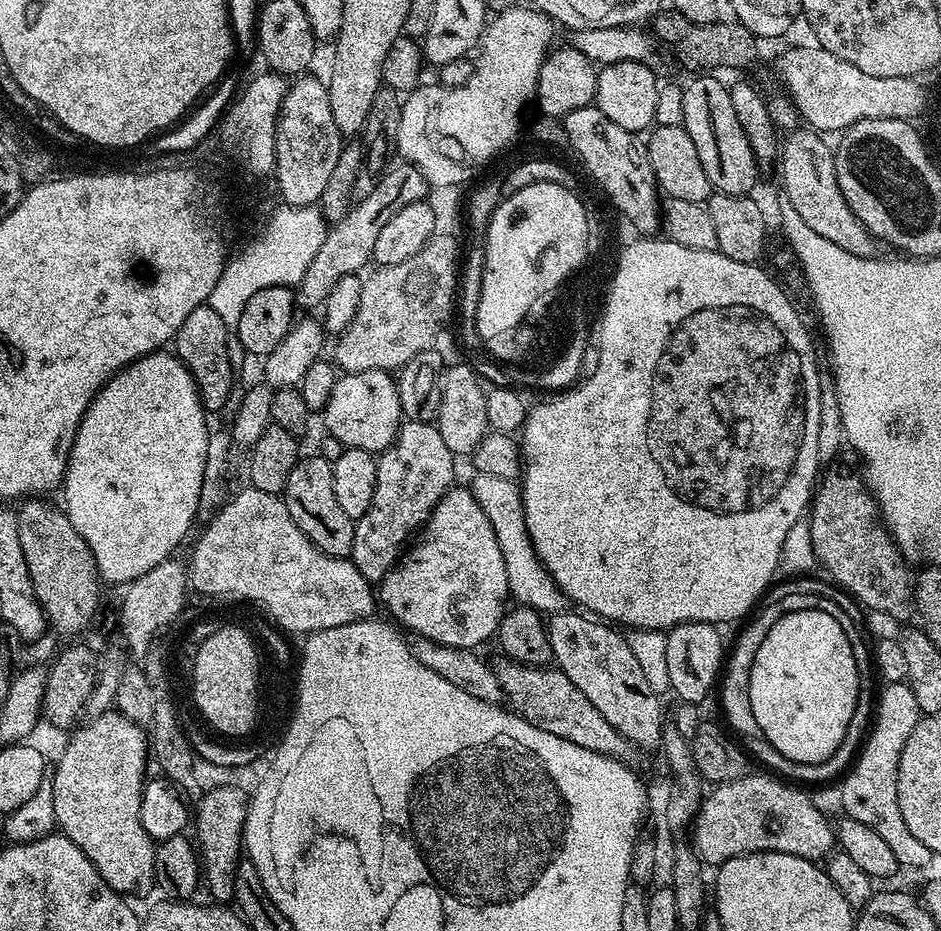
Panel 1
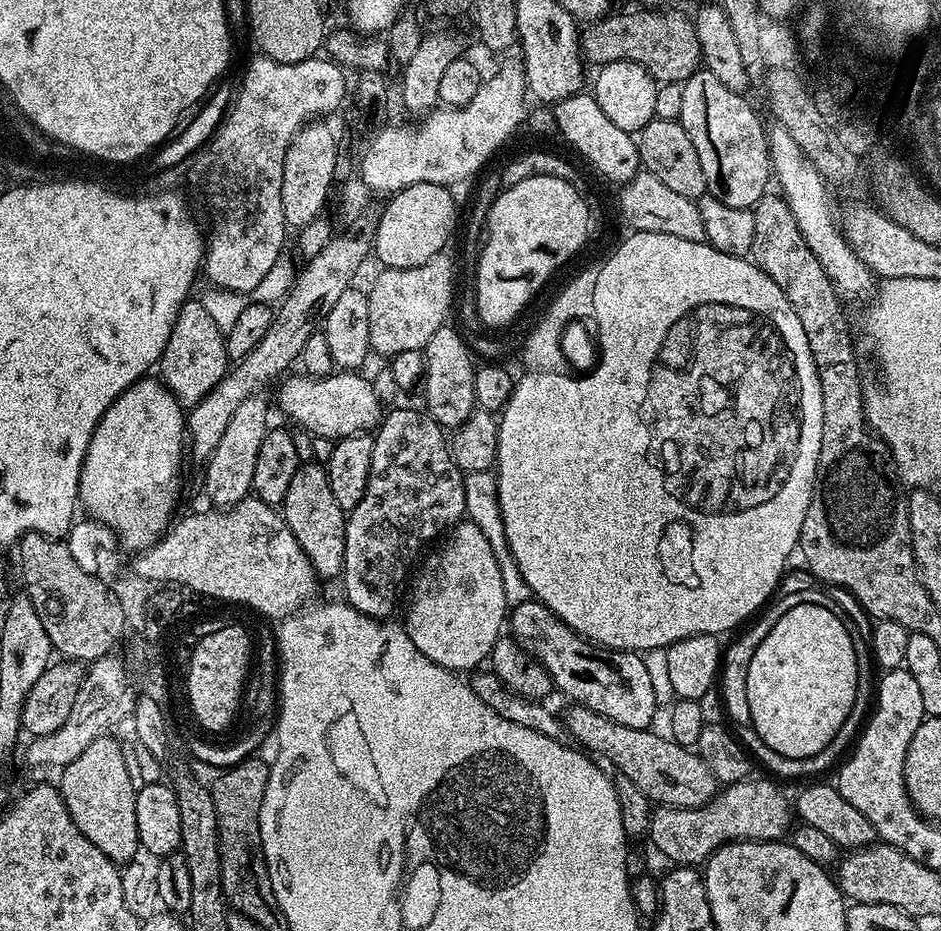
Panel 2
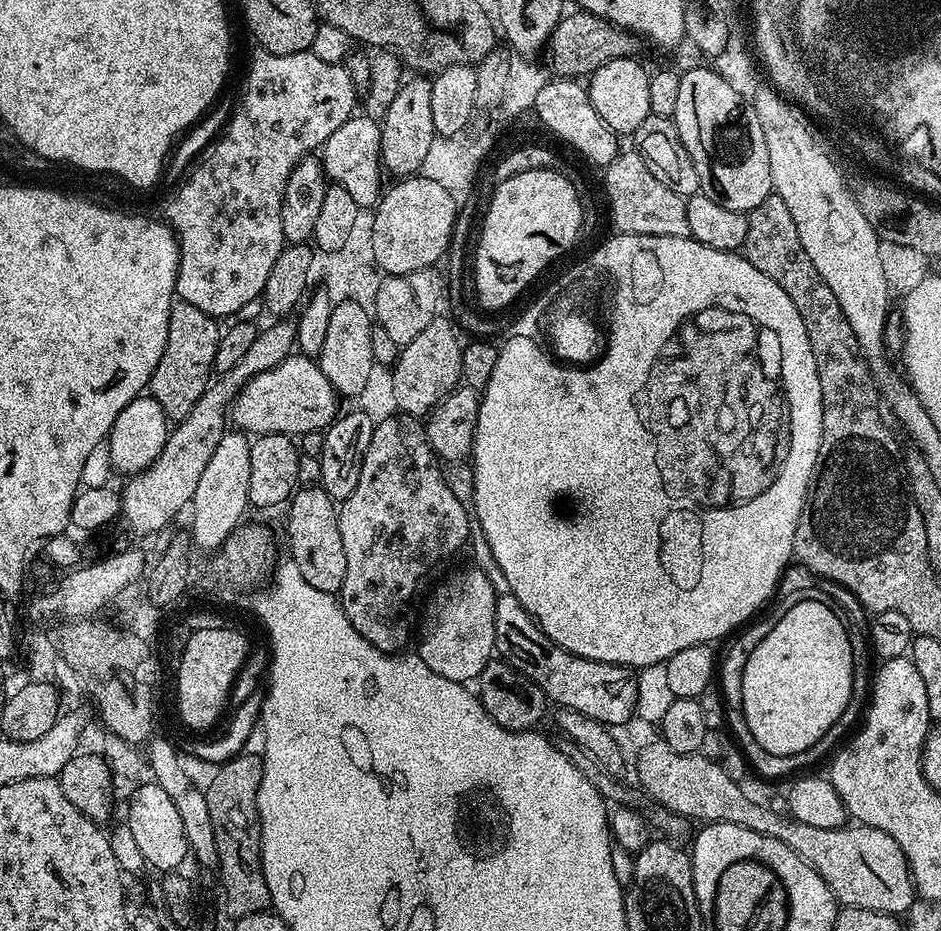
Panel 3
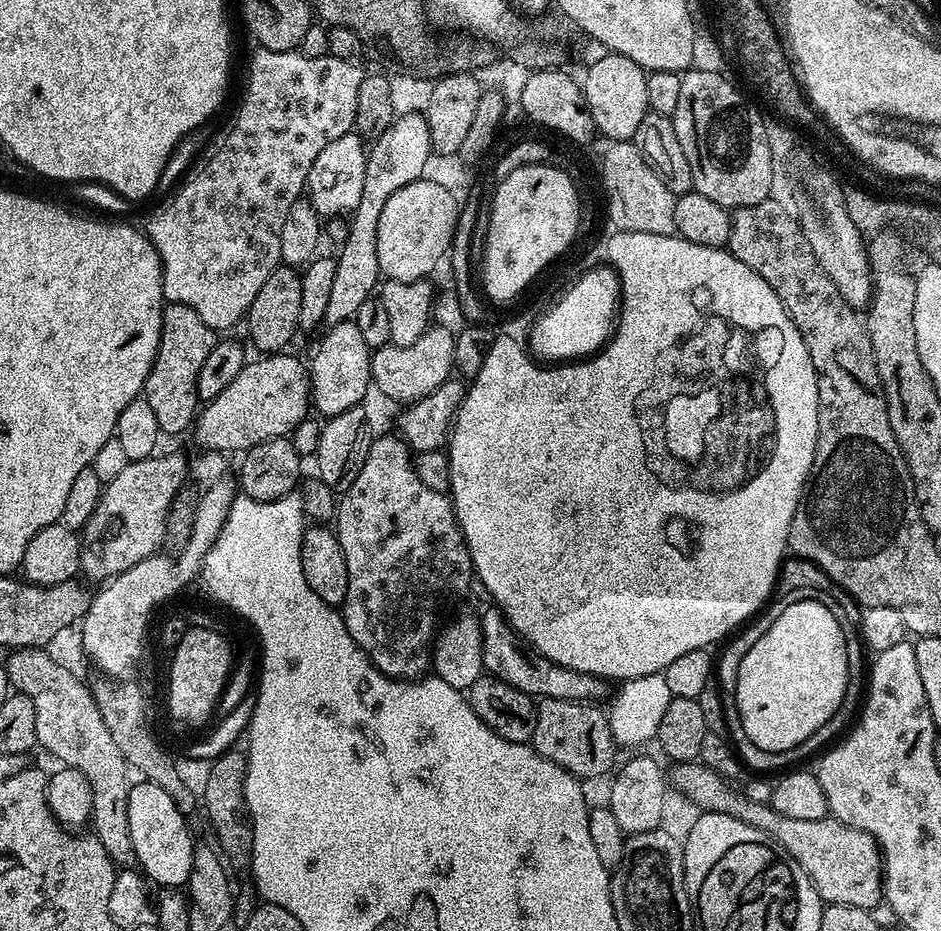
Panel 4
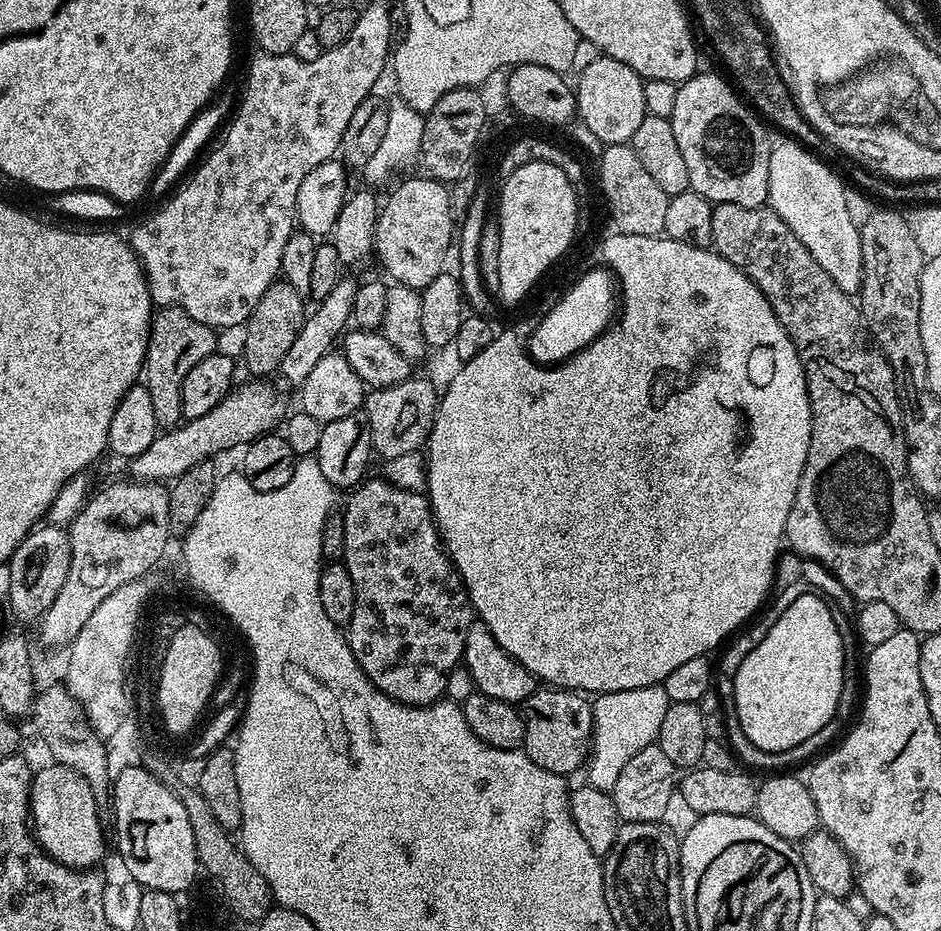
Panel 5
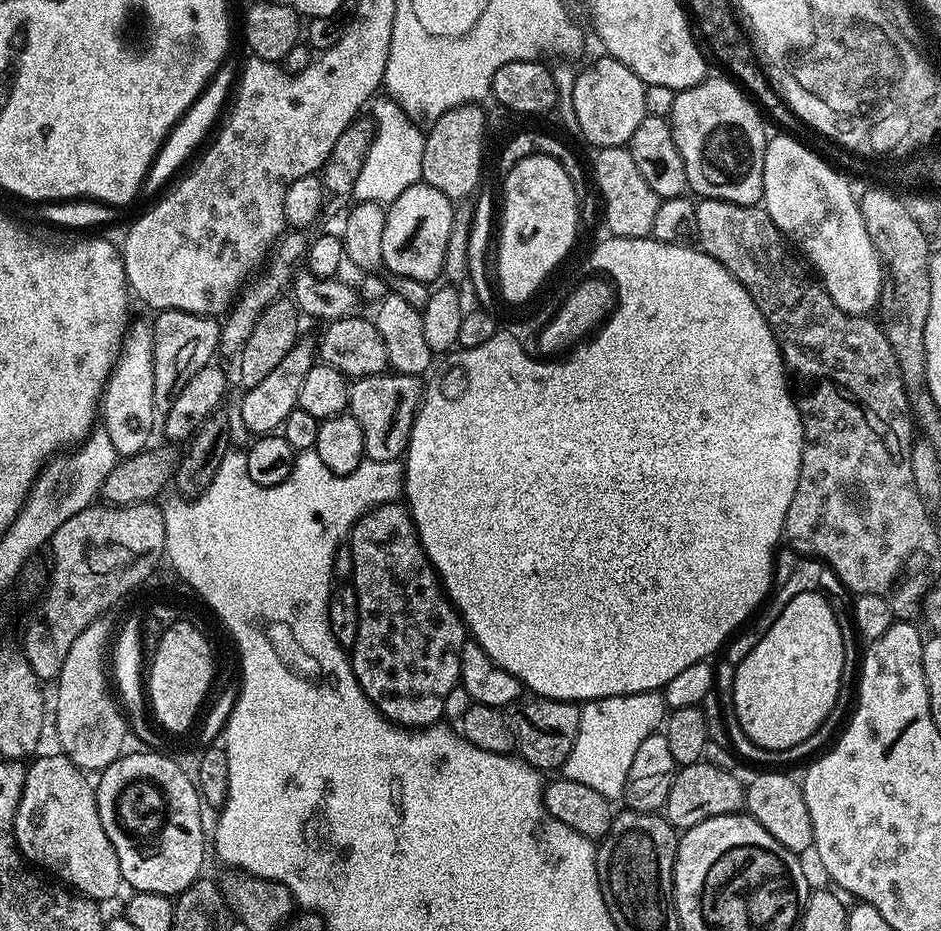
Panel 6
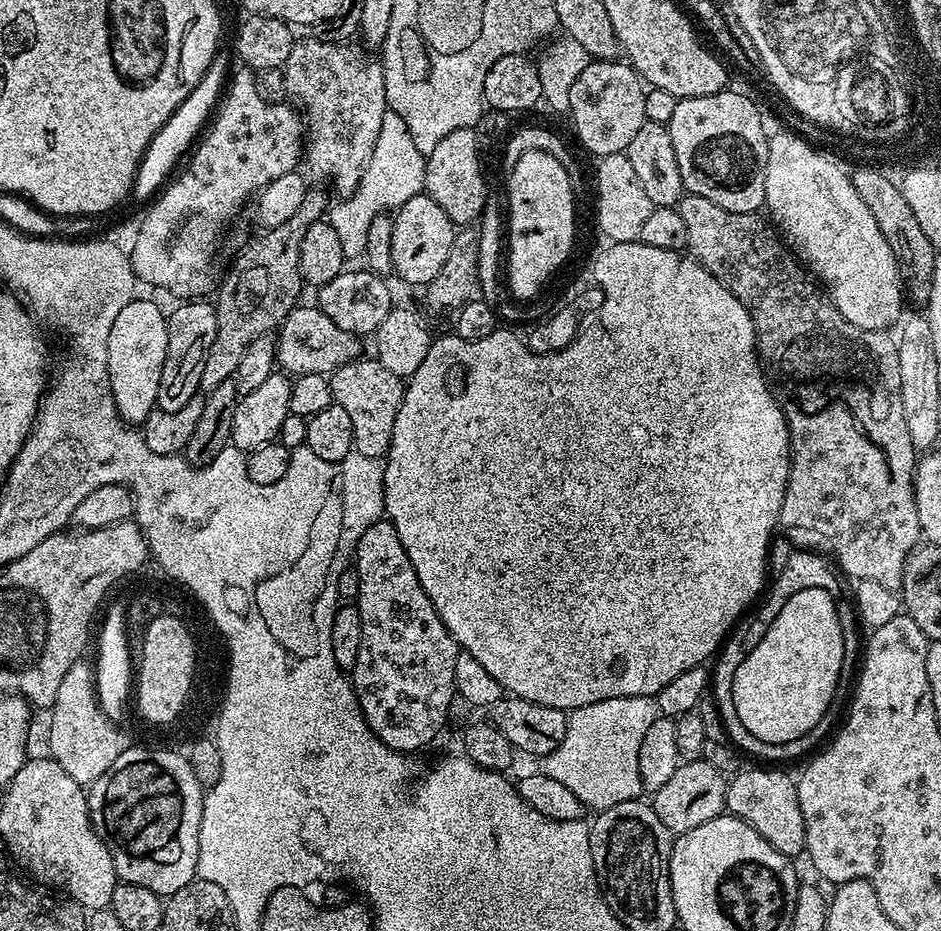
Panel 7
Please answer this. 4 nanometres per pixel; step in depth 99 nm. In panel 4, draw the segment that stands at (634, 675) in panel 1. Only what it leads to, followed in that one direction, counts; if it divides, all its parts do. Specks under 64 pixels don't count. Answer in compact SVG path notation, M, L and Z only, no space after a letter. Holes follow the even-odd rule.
M488 606L484 616L479 617L482 630L482 658L484 670L489 676L497 676L502 682L514 686L514 690L522 690L530 697L562 698L563 700L582 700L585 702L600 702L604 696L605 681L598 676L582 674L570 670L566 666L558 666L550 662L539 652L526 646L526 642L508 625L508 620L495 606Z

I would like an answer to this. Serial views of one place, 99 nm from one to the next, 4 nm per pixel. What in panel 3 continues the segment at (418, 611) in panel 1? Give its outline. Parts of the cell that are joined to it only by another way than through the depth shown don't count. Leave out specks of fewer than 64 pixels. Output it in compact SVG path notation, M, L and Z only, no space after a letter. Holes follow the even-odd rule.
M469 566L465 572L456 572L449 580L444 580L432 592L428 605L424 608L424 625L420 628L420 648L418 655L434 674L442 674L442 678L450 678L450 682L467 685L468 680L479 681L482 670L493 659L496 651L494 638L494 606L496 591L490 586L490 578L481 568Z

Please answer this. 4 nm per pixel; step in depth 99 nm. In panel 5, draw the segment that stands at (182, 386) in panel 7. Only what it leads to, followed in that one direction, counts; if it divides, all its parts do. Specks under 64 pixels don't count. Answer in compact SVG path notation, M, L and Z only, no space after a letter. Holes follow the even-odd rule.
M160 308L153 315L142 380L150 394L150 402L154 402L157 429L175 428L181 423L182 381L186 379L186 374L190 374L190 370L194 370L194 366L198 366L198 362L202 362L202 358L217 351L216 336L214 329L190 318L190 314L181 308Z

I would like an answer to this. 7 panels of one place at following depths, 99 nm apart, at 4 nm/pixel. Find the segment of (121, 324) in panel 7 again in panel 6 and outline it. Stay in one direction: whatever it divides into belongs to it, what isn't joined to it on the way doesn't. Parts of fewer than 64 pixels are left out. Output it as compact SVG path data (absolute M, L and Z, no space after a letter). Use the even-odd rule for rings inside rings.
M146 319L129 323L124 333L124 345L112 369L102 397L102 430L110 434L117 457L137 456L149 447L152 427L157 427L158 413L154 402L154 334Z

